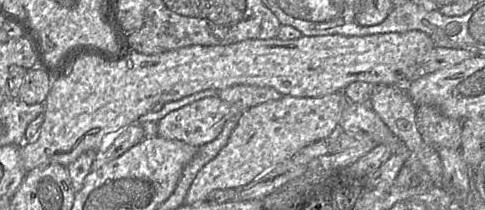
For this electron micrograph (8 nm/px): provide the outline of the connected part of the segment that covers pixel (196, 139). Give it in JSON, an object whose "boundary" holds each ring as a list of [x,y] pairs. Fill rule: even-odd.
{"boundary":[[[218,96],[208,97],[173,111],[157,122],[157,135],[179,140],[189,145],[200,147],[216,139],[228,121],[236,121],[247,110],[244,106],[234,106],[221,100]]]}

